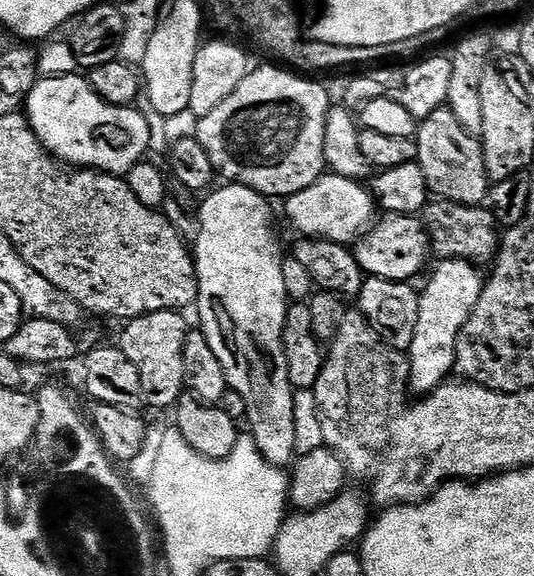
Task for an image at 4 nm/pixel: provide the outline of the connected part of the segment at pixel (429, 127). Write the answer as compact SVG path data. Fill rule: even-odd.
M449 107L433 111L417 125L418 165L427 179L427 188L436 198L462 205L483 205L489 197L483 142L461 125Z

